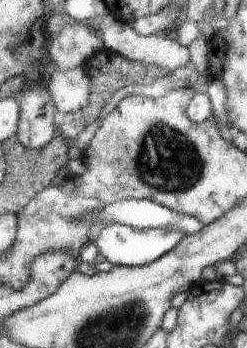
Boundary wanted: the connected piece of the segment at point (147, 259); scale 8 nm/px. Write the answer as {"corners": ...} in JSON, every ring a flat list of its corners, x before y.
{"corners":[[110,224,94,235,94,244,100,258,106,259,116,267,144,267,153,264,169,254,185,237,173,229,153,229,140,231,126,225]]}

